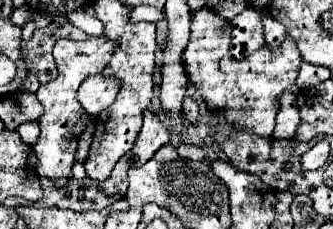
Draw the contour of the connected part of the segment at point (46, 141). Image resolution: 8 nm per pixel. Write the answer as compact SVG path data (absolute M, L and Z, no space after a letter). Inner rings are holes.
M89 37L85 41L71 41L71 39L59 39L53 53L59 67L59 77L47 85L41 85L37 91L37 99L43 103L43 117L39 119L41 135L37 145L33 147L37 153L37 173L39 177L47 177L57 187L65 187L69 179L73 177L73 155L77 149L77 139L87 127L87 123L93 119L81 103L77 101L77 89L85 81L85 77L101 73L109 65L109 57L113 53L115 45L105 37Z

